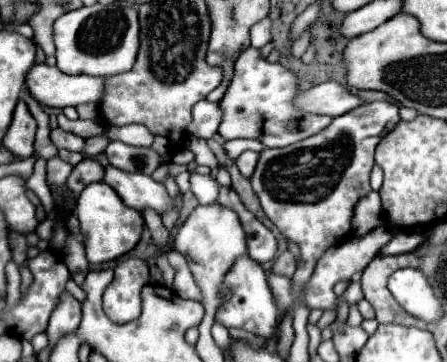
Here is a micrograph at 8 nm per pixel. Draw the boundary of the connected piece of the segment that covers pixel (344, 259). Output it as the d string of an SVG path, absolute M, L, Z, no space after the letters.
M382 224L378 228L374 228L372 232L368 232L364 238L348 238L340 244L336 244L334 248L330 248L316 264L314 268L314 274L310 278L310 284L306 286L306 294L304 294L304 300L310 308L332 308L334 302L336 302L336 294L332 294L332 288L338 280L350 280L354 272L358 270L364 270L368 266L368 262L372 262L378 254L378 250L388 244L388 240L392 238L392 228L390 224Z

